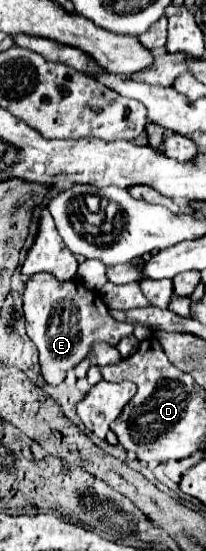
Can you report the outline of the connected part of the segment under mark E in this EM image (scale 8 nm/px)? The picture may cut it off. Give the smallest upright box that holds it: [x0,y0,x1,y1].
[24,274,126,386]

